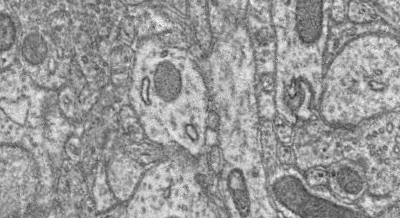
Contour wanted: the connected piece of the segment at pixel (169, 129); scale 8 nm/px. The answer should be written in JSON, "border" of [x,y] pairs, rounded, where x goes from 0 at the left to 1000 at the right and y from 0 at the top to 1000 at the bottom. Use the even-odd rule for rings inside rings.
{"border":[[[398,165],[335,202],[335,289],[320,376],[320,472],[335,500],[365,638],[403,670],[443,670],[478,720],[498,720],[513,665],[518,523],[528,500],[518,376],[465,225],[415,206]]]}

